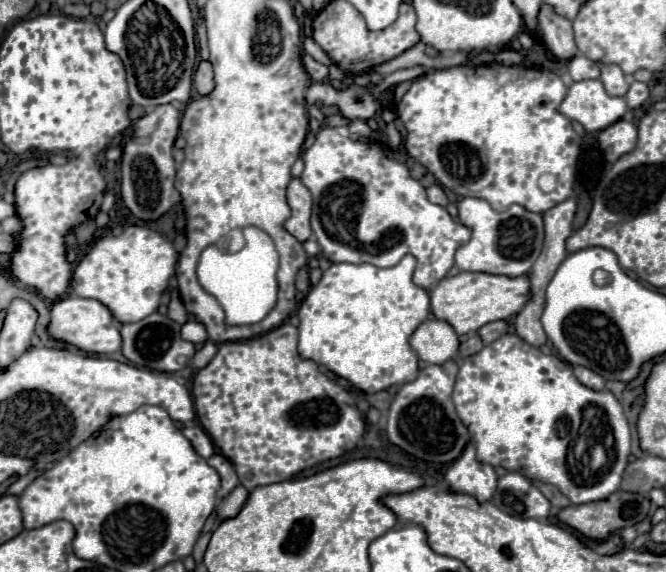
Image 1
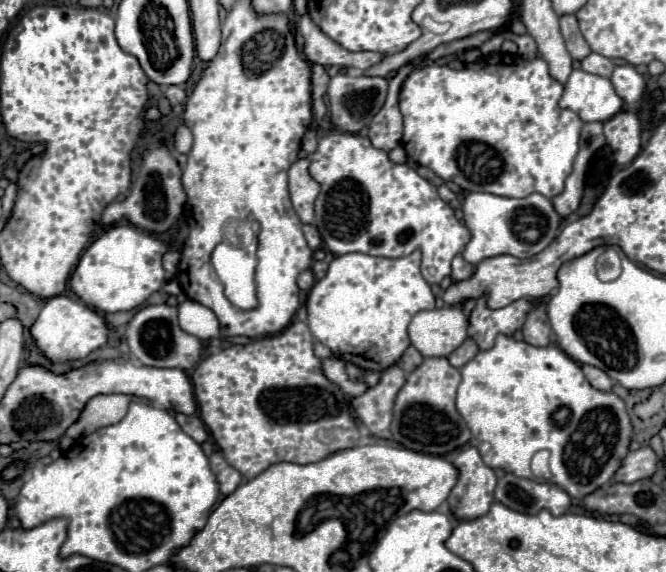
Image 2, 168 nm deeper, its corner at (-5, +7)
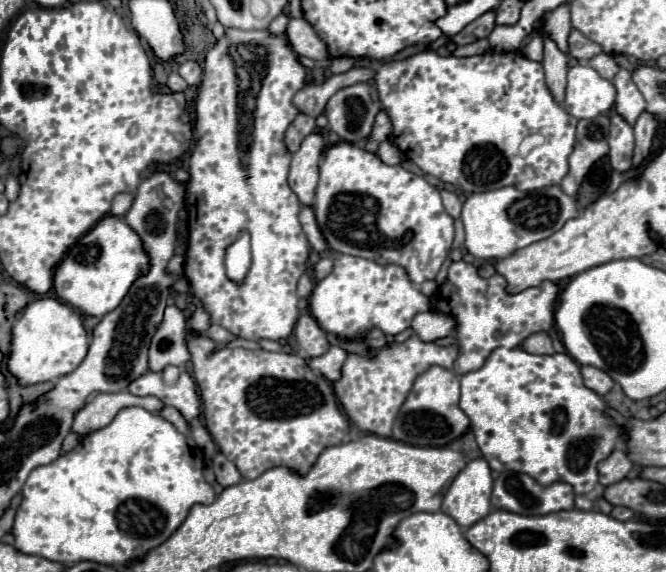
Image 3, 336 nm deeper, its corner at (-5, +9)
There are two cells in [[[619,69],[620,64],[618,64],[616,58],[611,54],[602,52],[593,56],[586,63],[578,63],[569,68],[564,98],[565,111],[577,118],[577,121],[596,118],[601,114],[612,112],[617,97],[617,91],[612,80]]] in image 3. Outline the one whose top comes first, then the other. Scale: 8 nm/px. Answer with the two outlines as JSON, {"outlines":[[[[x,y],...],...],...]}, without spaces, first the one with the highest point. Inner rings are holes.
{"outlines":[[[[602,52],[593,56],[593,58],[586,63],[587,66],[596,70],[599,76],[611,81],[620,69],[620,64],[618,64],[615,57],[611,56],[611,54],[604,54]]],[[[587,63],[569,68],[564,108],[577,121],[612,112],[616,97],[613,82],[599,76]]]]}

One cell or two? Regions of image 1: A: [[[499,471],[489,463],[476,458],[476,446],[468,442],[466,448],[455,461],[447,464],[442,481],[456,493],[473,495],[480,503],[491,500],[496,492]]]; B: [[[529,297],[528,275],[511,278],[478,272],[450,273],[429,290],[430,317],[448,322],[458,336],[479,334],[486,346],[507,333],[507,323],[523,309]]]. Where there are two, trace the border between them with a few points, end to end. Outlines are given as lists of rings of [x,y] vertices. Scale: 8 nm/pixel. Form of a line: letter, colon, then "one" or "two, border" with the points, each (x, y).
A: one
B: two, border (507, 322), (505, 320), (494, 320), (484, 324), (477, 332)

